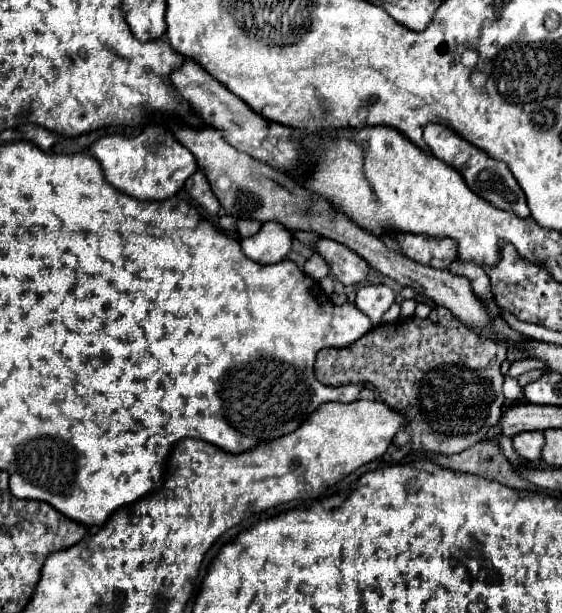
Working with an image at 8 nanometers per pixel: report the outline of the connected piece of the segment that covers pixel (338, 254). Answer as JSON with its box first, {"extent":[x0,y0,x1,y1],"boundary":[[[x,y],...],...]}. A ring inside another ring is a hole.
{"extent":[313,237,369,285],"boundary":[[[319,237],[313,251],[327,261],[331,275],[343,285],[361,283],[369,273],[369,265],[357,253],[349,251],[345,245],[339,245],[337,241]]]}

